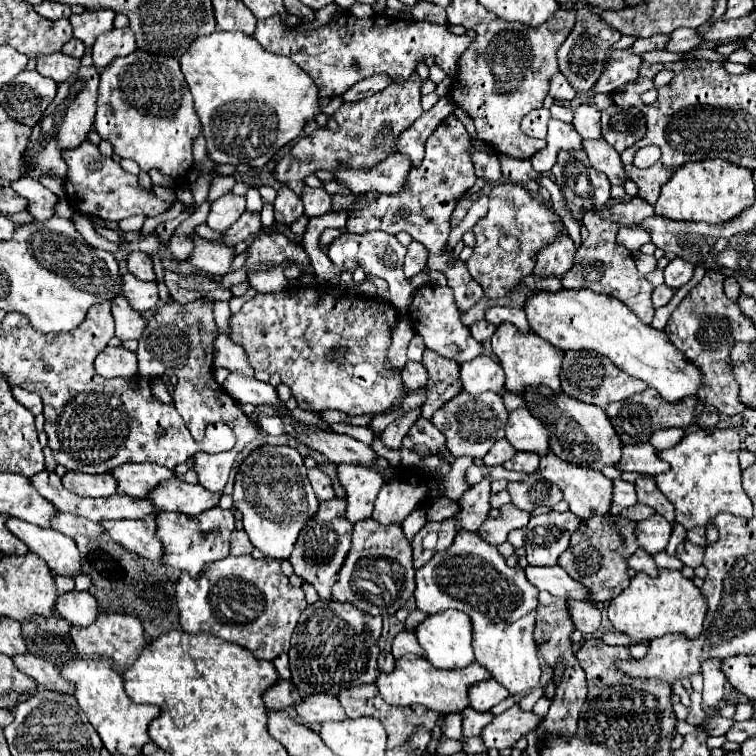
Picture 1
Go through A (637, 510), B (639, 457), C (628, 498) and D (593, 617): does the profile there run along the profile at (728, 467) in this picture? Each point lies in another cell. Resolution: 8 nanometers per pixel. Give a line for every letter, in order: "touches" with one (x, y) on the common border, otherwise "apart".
A: apart
B: touches (664, 461)
C: apart
D: apart

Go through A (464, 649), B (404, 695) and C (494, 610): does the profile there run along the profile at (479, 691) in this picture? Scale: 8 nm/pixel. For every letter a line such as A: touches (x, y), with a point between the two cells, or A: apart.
A: apart
B: touches (474, 684)
C: touches (501, 684)

